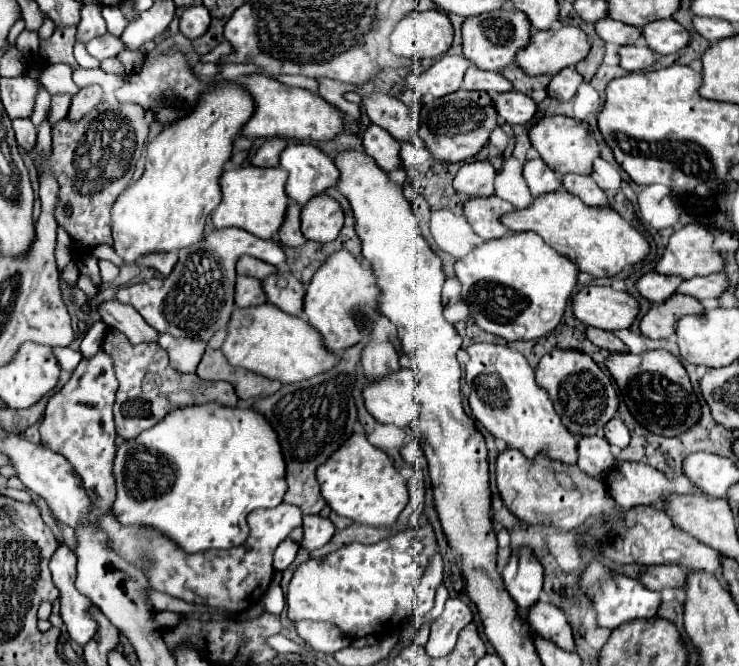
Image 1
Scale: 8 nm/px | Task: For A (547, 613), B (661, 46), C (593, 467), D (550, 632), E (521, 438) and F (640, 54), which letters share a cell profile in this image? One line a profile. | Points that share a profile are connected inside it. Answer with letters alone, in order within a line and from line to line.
A D
B
C
E
F

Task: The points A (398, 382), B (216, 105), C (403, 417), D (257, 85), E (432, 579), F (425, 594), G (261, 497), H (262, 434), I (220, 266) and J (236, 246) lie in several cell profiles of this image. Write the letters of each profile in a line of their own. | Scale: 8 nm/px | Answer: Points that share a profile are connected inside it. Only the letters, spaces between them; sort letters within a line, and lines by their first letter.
A C
B
D
E F
G H
I J

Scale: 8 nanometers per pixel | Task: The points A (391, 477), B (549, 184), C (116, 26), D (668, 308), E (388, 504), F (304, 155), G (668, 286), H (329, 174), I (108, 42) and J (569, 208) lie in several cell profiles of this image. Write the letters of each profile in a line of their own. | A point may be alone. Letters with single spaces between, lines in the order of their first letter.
A E
B
C
D
F H
G
I
J

